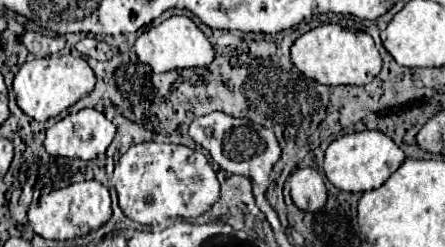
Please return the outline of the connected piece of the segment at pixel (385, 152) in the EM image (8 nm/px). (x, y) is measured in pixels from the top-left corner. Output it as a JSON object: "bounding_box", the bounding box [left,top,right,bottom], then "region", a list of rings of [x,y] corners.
{"bounding_box":[324,130,404,192],"region":[[[364,130],[342,136],[326,148],[324,174],[338,188],[346,192],[368,192],[380,188],[404,162],[404,152],[382,132]]]}

